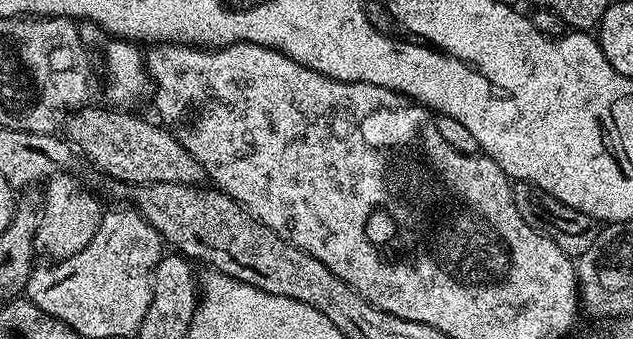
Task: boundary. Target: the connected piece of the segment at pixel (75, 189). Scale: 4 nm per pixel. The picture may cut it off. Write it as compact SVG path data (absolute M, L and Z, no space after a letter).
M63 172L49 179L44 186L44 212L40 220L40 228L36 232L36 246L47 254L50 260L65 260L76 256L96 236L102 223L104 205L74 175L74 172Z

